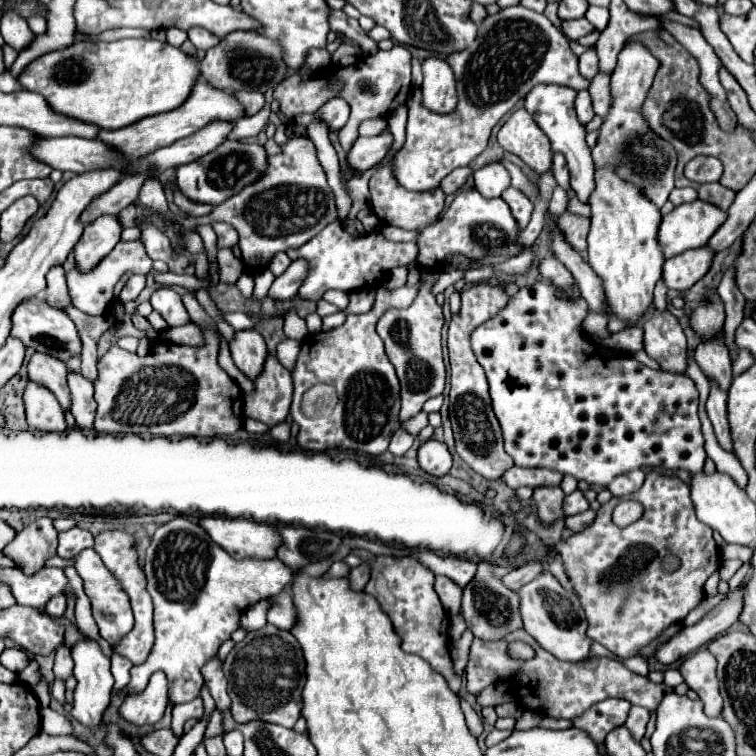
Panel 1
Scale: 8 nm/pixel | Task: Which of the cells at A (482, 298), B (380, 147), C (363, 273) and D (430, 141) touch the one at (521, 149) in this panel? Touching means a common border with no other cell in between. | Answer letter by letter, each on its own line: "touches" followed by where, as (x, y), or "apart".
A: apart
B: apart
C: apart
D: touches (510, 112)

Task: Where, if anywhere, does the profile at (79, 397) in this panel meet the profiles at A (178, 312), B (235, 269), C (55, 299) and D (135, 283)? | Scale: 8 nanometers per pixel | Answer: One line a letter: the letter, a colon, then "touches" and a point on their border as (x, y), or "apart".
A: apart
B: apart
C: apart
D: apart

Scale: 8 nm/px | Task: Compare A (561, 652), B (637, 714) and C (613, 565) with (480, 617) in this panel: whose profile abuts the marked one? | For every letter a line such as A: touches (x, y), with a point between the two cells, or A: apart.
A: touches (519, 609)
B: apart
C: apart

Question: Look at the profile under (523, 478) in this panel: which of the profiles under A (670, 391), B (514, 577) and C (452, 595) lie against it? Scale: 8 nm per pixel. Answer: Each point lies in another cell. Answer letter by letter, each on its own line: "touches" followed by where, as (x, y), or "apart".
A: touches (539, 467)
B: apart
C: apart

